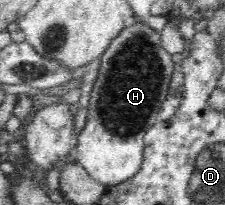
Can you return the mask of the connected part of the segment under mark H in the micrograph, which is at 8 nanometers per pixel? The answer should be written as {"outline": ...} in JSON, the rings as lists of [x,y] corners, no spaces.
{"outline":[[[133,19],[124,22],[121,34],[105,50],[99,58],[100,67],[90,96],[87,121],[77,143],[77,161],[87,173],[104,186],[114,186],[129,181],[139,173],[143,165],[146,131],[160,119],[161,104],[171,83],[175,63],[171,55],[163,48],[160,41],[161,33],[153,31],[147,23],[133,24]]]}

